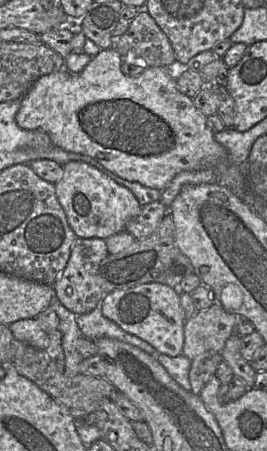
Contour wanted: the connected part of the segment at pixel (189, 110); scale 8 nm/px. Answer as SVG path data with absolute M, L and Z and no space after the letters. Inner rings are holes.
M111 47L101 49L79 73L71 73L66 69L62 69L41 76L22 98L20 108L16 114L16 123L20 128L25 130L42 130L49 135L51 142L55 146L69 152L87 155L116 175L159 191L164 190L173 178L182 171L196 171L204 168L216 169L218 171L218 184L228 188L235 195L246 200L247 182L245 180L245 163L234 164L229 162L227 150L214 139L214 132L207 126L206 116L194 106L192 98L178 90L176 85L177 74L173 75L167 67L147 67L138 76L128 76L122 72L121 64L122 56L114 47Z

